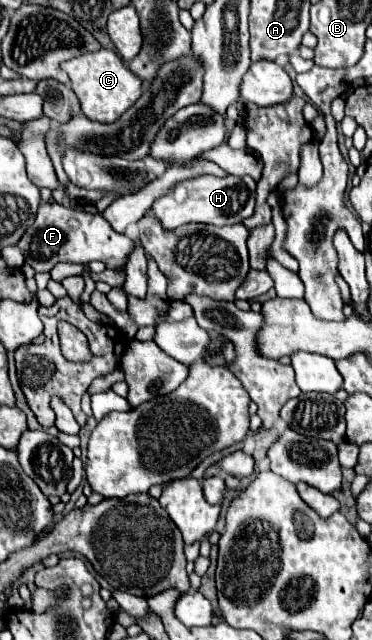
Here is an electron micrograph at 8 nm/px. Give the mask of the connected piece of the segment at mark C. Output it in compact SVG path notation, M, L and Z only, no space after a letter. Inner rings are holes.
M101 48L99 52L87 52L63 62L63 70L71 80L71 88L79 98L81 112L97 122L115 122L127 108L141 96L141 80L127 68L123 58L115 50Z

